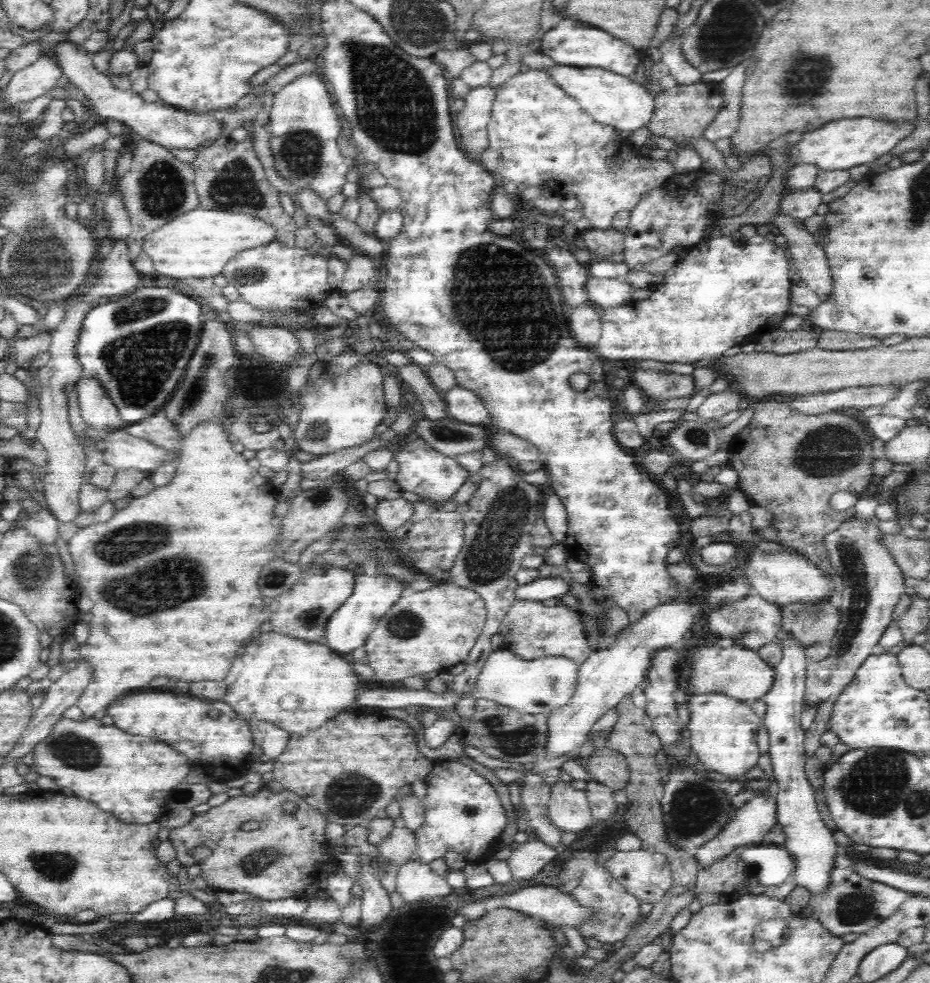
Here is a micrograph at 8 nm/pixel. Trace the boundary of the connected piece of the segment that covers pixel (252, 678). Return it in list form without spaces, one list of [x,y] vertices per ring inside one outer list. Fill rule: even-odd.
[[[274,631],[260,633],[257,638],[251,640],[242,656],[234,660],[232,668],[226,674],[227,690],[222,700],[232,706],[245,722],[272,722],[288,734],[304,734],[320,728],[336,714],[345,713],[346,706],[356,706],[355,692],[364,686],[371,686],[368,681],[356,675],[352,663],[336,655],[322,642],[298,640],[298,637]]]

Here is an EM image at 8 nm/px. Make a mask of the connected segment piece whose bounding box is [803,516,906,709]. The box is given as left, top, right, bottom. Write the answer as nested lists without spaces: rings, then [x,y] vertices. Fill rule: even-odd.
[[[858,516],[850,517],[837,529],[824,538],[832,568],[843,580],[842,601],[840,604],[840,624],[834,638],[830,641],[828,657],[807,665],[805,678],[804,709],[820,706],[826,700],[837,700],[838,696],[850,686],[858,668],[873,652],[877,651],[880,637],[890,623],[896,604],[906,588],[905,574],[882,543],[886,533],[882,532],[880,522],[864,520]]]

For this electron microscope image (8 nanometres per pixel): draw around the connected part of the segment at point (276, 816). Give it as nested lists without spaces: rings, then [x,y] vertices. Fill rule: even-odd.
[[[264,787],[258,794],[250,794],[250,796],[242,794],[230,797],[226,802],[219,806],[210,807],[207,812],[201,815],[195,814],[186,824],[171,829],[169,840],[176,852],[176,860],[185,867],[197,862],[192,854],[194,848],[206,846],[211,850],[210,856],[198,861],[201,876],[210,888],[256,895],[264,900],[304,897],[307,902],[308,899],[316,897],[316,893],[330,897],[326,891],[326,884],[331,871],[327,868],[330,865],[337,864],[337,848],[332,846],[325,838],[325,828],[328,823],[329,821],[323,814],[306,804],[300,796],[286,790],[274,794]],[[286,802],[292,802],[298,808],[292,814],[288,814],[284,810]],[[250,820],[259,822],[257,830],[240,829]]]

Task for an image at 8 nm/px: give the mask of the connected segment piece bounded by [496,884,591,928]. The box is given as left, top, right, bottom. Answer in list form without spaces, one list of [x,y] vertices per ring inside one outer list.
[[[543,884],[500,894],[496,896],[496,902],[500,908],[522,912],[540,923],[548,922],[556,928],[575,928],[591,915],[568,892]]]

